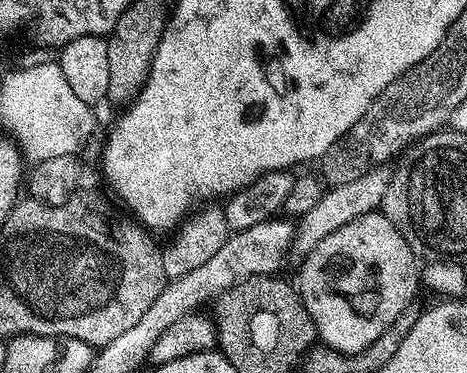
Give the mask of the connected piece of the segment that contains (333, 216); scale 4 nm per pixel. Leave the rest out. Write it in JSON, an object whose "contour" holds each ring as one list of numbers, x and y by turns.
{"contour":[[373,168,366,174,360,176,352,182,342,182,334,185,333,190,320,193,317,204,309,208,295,223,295,235,291,238,291,247,289,249,290,257,296,260,302,260,329,236,329,232,337,232,341,224,349,224,349,220,357,220,357,216,376,213,383,205,383,197,387,191,387,185,391,179,391,174,383,168]]}

